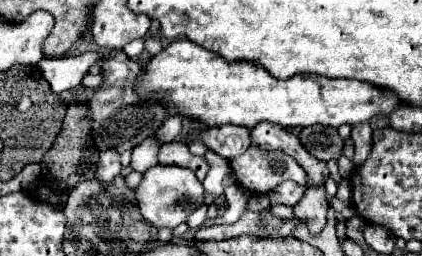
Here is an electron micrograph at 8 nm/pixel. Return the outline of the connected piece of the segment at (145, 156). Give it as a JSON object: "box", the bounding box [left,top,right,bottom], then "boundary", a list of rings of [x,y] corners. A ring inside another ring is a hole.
{"box":[131,137,163,173],"boundary":[[[155,137],[151,139],[145,139],[141,145],[137,145],[133,149],[133,159],[131,159],[131,169],[133,171],[139,171],[139,173],[145,173],[149,171],[153,165],[157,165],[157,155],[159,155],[159,149],[163,147],[163,143]]]}

